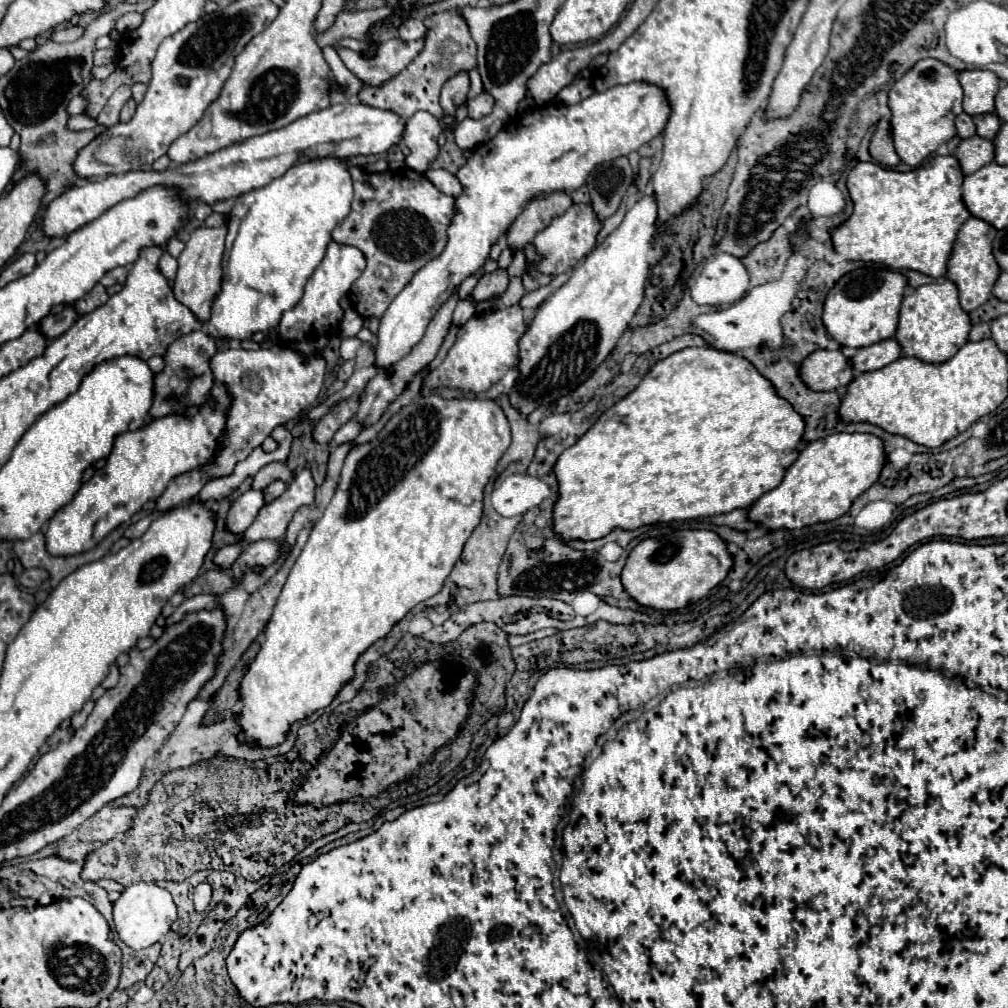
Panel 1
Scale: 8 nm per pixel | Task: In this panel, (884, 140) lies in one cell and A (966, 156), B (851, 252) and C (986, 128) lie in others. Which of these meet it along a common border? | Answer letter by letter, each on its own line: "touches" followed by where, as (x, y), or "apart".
A: apart
B: touches (880, 164)
C: apart

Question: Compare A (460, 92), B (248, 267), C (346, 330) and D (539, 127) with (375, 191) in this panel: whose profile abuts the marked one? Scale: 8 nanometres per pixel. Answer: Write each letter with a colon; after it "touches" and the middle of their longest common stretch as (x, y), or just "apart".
A: apart
B: touches (351, 203)
C: touches (358, 312)
D: touches (427, 261)

